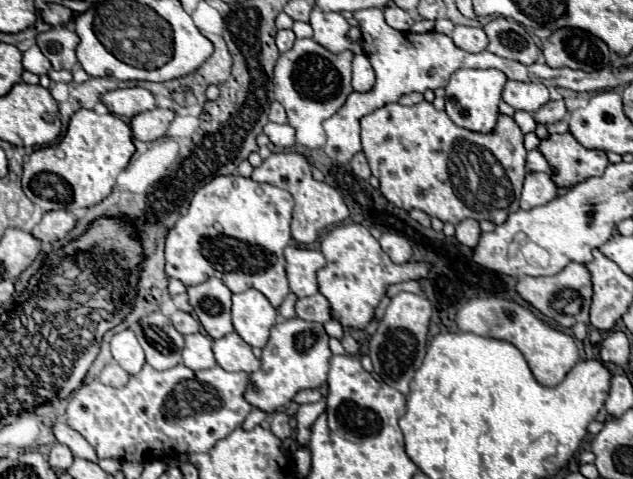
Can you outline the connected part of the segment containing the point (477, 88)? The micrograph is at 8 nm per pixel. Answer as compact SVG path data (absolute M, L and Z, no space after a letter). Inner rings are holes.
M457 70L449 84L445 86L445 112L447 116L461 128L467 128L471 132L481 132L489 134L499 116L499 102L501 102L501 92L505 86L507 78L499 70Z

